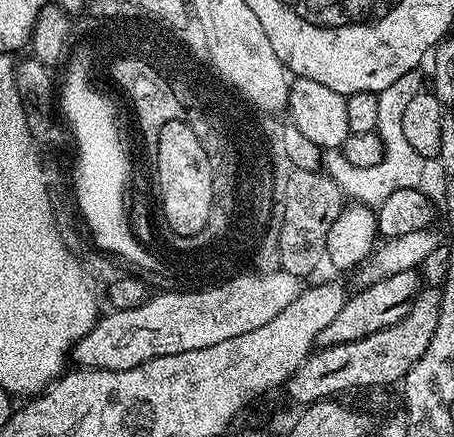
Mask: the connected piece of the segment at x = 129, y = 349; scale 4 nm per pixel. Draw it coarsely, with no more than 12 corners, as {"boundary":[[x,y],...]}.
{"boundary":[[259,281],[171,291],[100,316],[76,343],[85,369],[125,371],[273,319]]}

